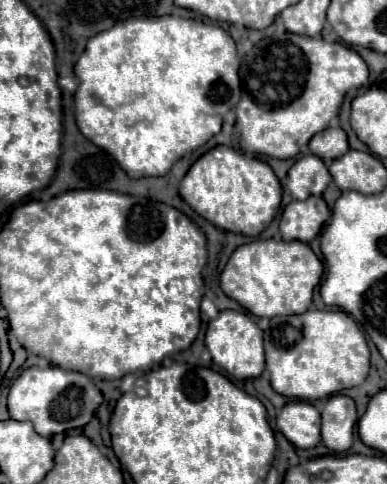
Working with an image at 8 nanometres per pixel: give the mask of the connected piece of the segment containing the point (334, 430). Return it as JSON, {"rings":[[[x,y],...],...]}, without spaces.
{"rings":[[[334,394],[326,400],[322,410],[322,442],[334,452],[346,452],[352,446],[356,404],[350,396]]]}

